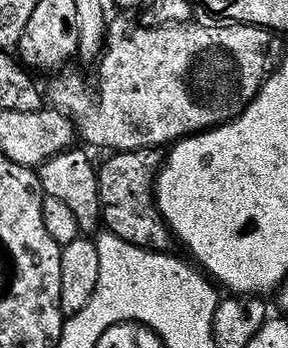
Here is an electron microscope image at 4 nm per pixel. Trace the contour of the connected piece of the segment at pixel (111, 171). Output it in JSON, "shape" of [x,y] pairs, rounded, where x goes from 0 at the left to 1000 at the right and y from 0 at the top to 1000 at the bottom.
{"shape":[[[531,422],[524,428],[424,428],[403,437],[392,437],[385,445],[365,448],[375,451],[361,466],[344,466],[333,511],[340,514],[340,560],[347,563],[347,632],[354,638],[358,655],[372,667],[410,675],[410,687],[438,687],[438,698],[465,698],[479,710],[497,716],[535,716],[545,721],[569,721],[587,713],[583,701],[601,701],[604,684],[597,675],[597,661],[583,655],[580,641],[563,629],[563,618],[549,606],[542,592],[542,572],[535,563],[535,534],[542,526],[542,500],[552,497],[556,480],[563,471],[563,440],[552,425]]]}

